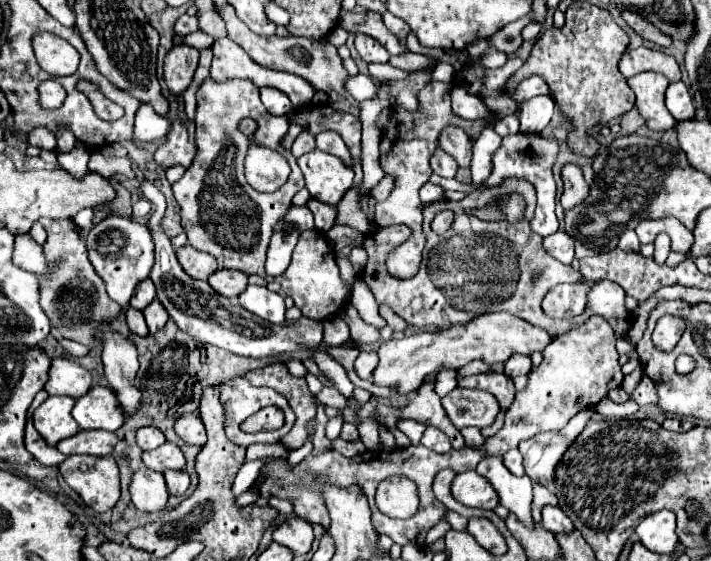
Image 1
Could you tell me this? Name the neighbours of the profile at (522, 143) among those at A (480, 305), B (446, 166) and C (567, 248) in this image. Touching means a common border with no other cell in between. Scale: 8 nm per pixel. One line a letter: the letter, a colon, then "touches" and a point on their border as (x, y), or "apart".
A: touches (534, 193)
B: apart
C: touches (550, 234)

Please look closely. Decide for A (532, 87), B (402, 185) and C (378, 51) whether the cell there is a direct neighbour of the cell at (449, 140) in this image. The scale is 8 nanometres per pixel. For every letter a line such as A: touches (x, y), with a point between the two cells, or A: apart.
A: apart
B: touches (458, 127)
C: apart

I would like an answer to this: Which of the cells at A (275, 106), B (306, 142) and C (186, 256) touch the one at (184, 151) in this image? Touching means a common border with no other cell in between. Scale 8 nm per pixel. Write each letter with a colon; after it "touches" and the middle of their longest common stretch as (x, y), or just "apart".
A: apart
B: apart
C: apart

